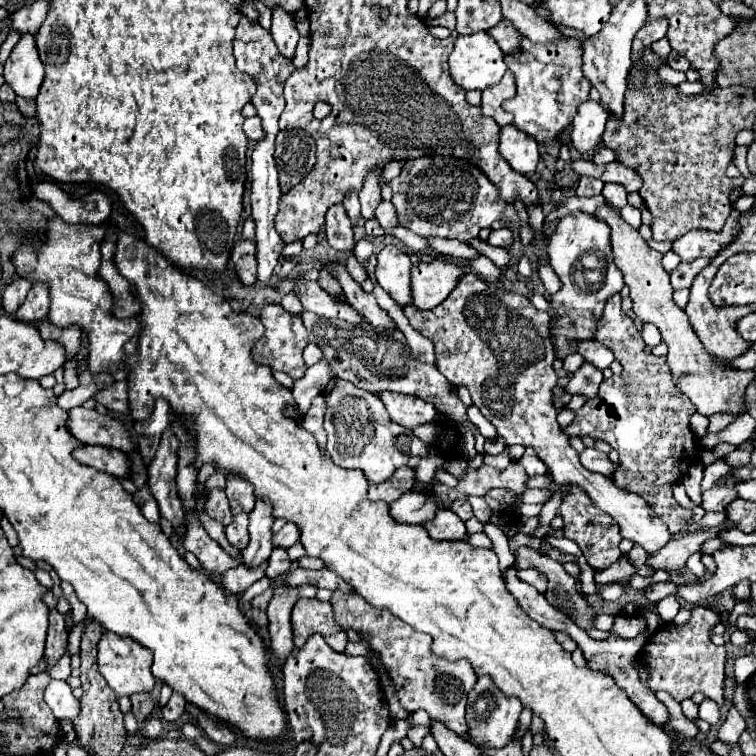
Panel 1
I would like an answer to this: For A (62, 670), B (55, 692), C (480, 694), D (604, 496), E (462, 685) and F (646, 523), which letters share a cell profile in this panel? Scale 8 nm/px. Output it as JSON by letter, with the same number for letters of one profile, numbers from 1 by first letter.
{"A":1,"B":2,"C":3,"D":4,"E":5,"F":4}

